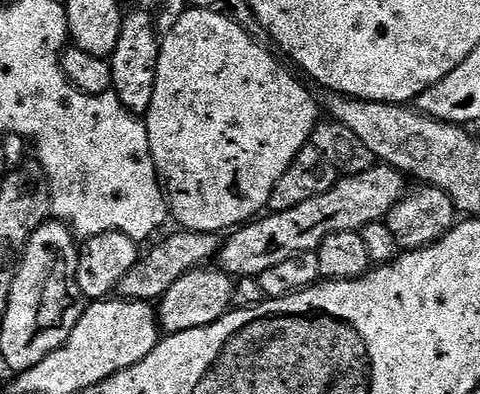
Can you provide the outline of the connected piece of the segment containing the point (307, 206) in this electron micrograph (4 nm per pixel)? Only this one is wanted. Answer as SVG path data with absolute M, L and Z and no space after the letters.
M377 164L373 169L360 174L348 174L340 177L335 186L329 188L329 192L325 192L321 196L313 196L296 206L276 209L274 211L276 214L268 213L266 216L260 216L230 231L222 239L222 245L217 253L218 269L236 279L258 278L269 268L277 268L277 264L289 260L293 254L300 254L306 250L318 250L319 245L333 232L361 231L365 228L365 224L384 221L388 212L403 199L405 193L403 182L405 182L405 175L386 164Z

